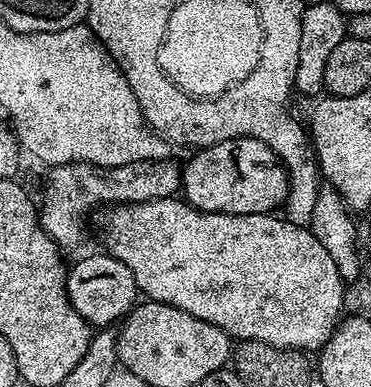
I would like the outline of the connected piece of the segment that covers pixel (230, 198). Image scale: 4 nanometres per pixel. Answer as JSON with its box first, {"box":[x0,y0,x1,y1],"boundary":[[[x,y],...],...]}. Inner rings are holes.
{"box":[181,138,290,214],"boundary":[[[233,138],[232,140],[224,140],[220,144],[212,144],[211,146],[203,146],[190,158],[190,163],[185,163],[182,169],[182,188],[181,193],[184,195],[185,201],[198,210],[203,210],[206,214],[268,214],[278,209],[285,203],[288,192],[290,191],[290,175],[282,161],[278,159],[278,154],[272,152],[272,148],[268,144],[264,144],[255,138]]]}

